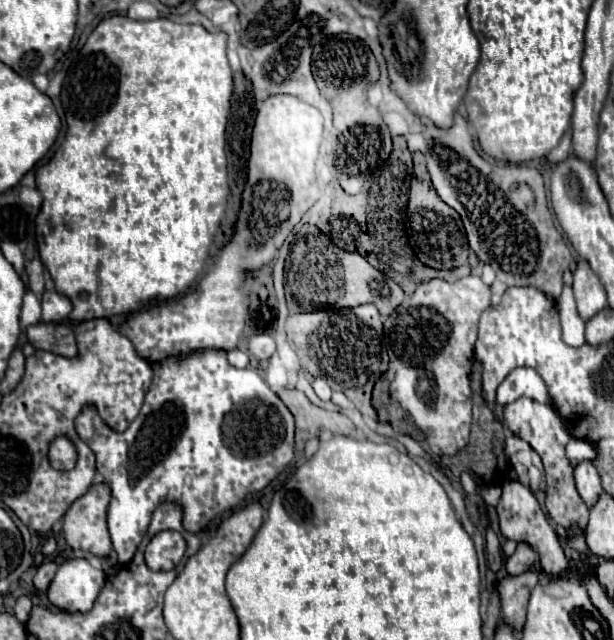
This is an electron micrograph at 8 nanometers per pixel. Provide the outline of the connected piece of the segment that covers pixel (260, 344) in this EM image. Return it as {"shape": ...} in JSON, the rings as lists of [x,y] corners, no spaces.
{"shape":[[[256,334],[256,336],[252,336],[250,342],[248,342],[248,350],[250,350],[250,354],[252,354],[258,362],[264,362],[264,360],[268,360],[268,358],[274,354],[276,344],[274,344],[272,336],[268,336],[268,334]]]}

